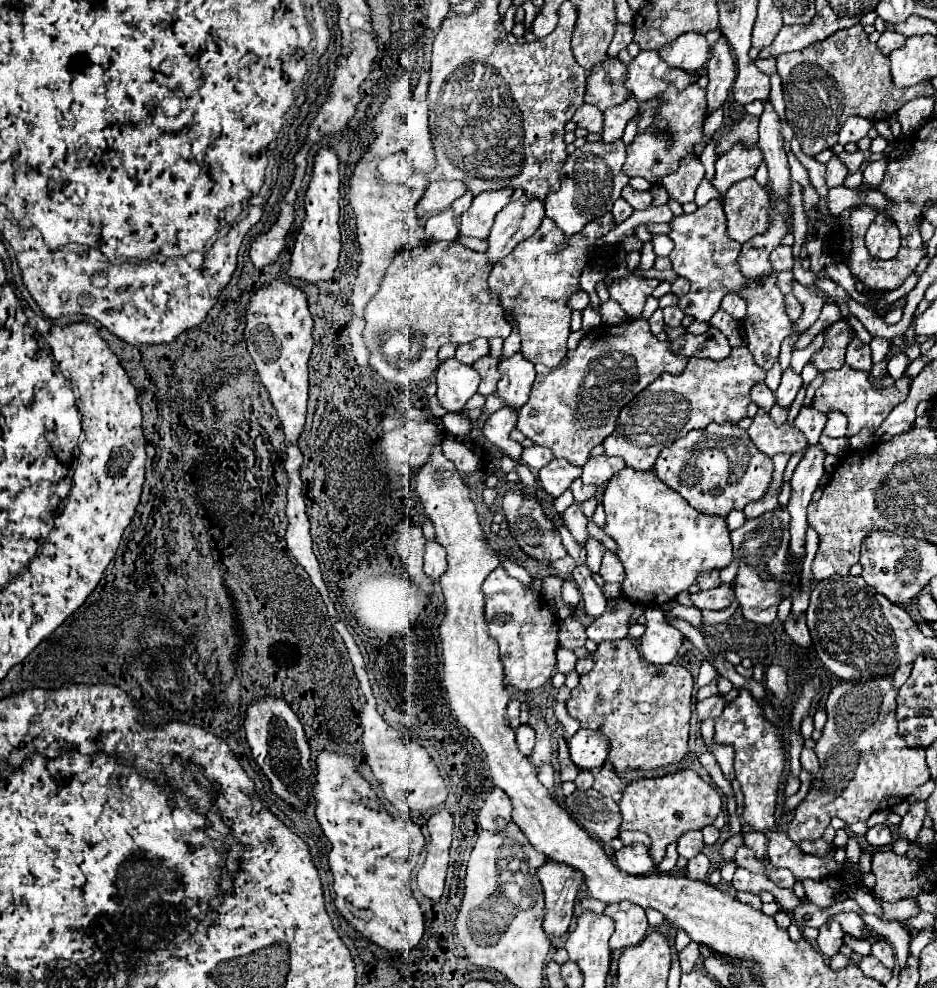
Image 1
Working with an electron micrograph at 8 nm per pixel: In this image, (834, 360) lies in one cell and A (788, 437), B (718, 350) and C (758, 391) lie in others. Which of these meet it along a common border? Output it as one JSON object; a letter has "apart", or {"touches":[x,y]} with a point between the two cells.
{"A":"apart","B":"apart","C":"apart"}

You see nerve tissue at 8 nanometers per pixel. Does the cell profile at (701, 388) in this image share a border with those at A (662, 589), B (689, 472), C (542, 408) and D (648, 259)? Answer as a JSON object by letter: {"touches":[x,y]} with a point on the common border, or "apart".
{"A":{"touches":[638,470]},"B":{"touches":[673,443]},"C":{"touches":[641,392]},"D":"apart"}

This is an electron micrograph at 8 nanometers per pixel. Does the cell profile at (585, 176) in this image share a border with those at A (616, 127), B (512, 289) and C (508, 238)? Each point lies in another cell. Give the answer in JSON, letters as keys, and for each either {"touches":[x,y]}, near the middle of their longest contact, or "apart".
{"A":{"touches":[611,142]},"B":{"touches":[580,231]},"C":{"touches":[544,208]}}

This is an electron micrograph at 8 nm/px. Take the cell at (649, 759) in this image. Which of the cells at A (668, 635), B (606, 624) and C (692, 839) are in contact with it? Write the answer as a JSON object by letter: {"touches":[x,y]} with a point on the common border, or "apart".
{"A":{"touches":[649,661]},"B":{"touches":[612,640]},"C":"apart"}

